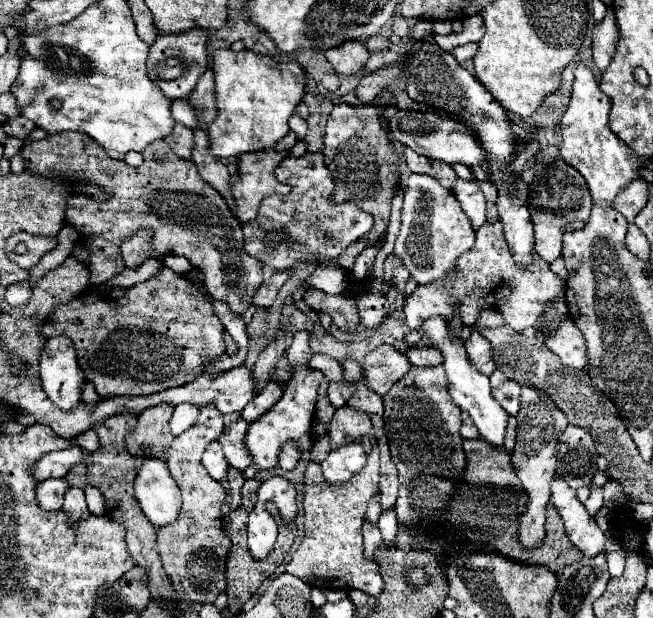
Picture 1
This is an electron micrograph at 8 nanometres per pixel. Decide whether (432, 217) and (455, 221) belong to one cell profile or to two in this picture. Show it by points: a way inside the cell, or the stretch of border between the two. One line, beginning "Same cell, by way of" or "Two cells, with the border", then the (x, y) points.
Same cell, by way of (444, 222)

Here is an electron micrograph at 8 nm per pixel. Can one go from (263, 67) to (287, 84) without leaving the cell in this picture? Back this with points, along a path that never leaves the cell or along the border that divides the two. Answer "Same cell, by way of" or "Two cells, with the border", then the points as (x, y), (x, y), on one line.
Same cell, by way of (277, 80)

